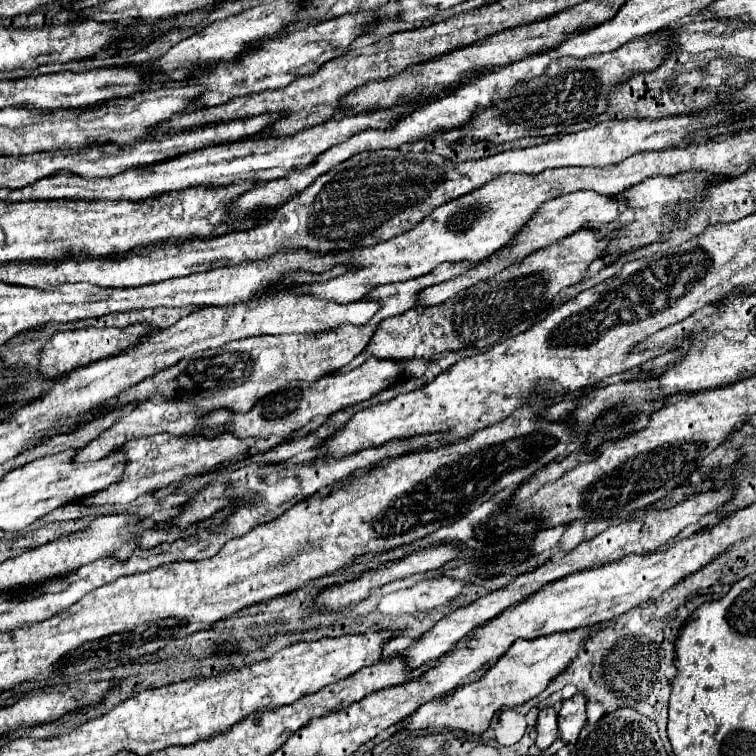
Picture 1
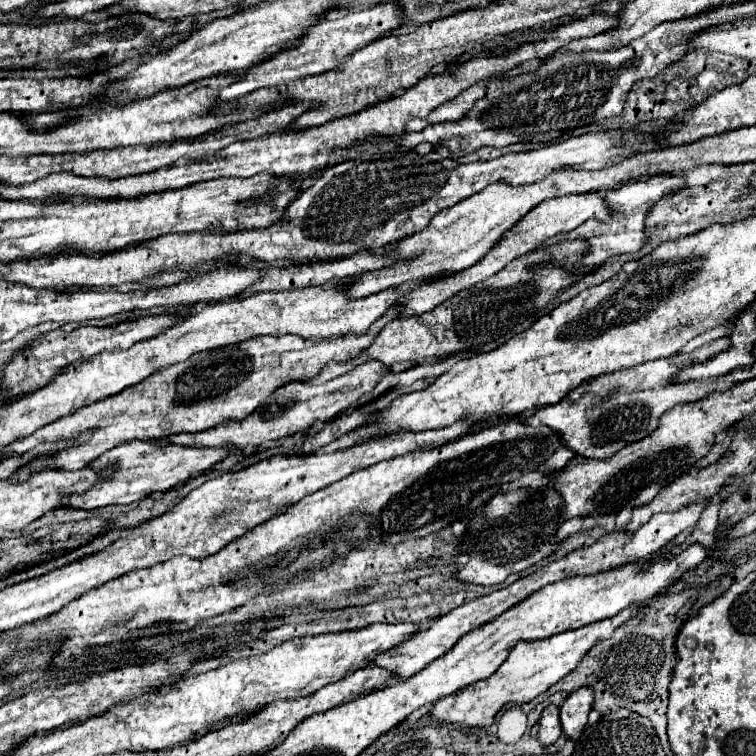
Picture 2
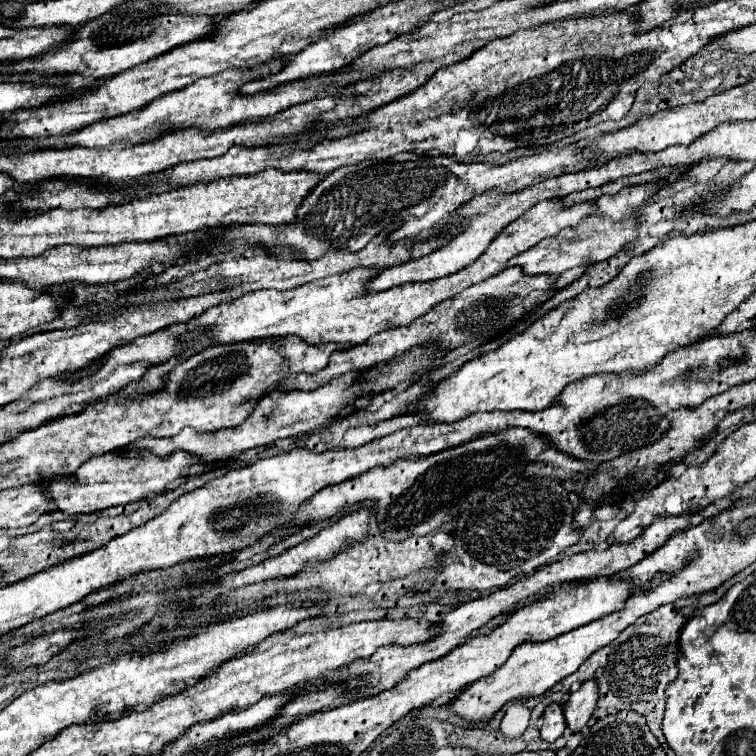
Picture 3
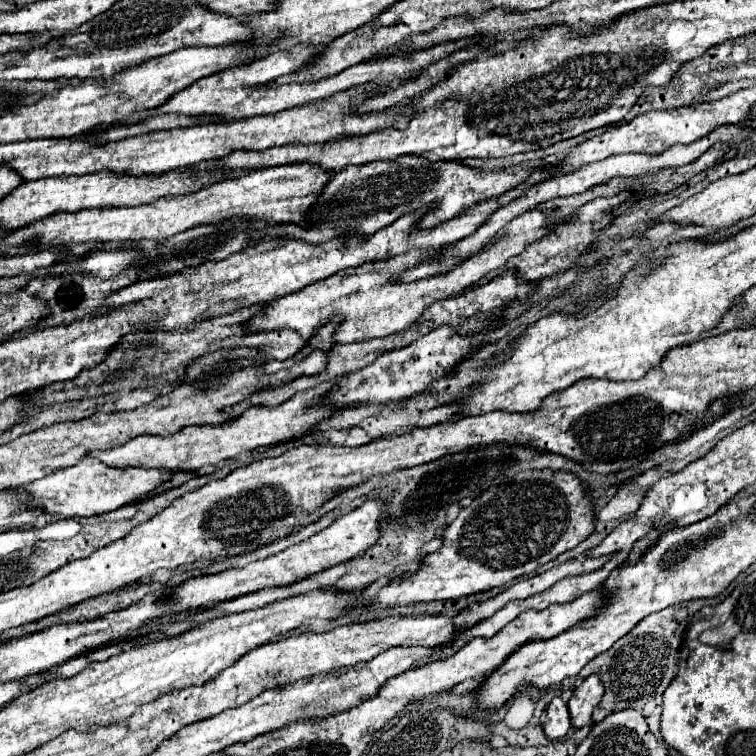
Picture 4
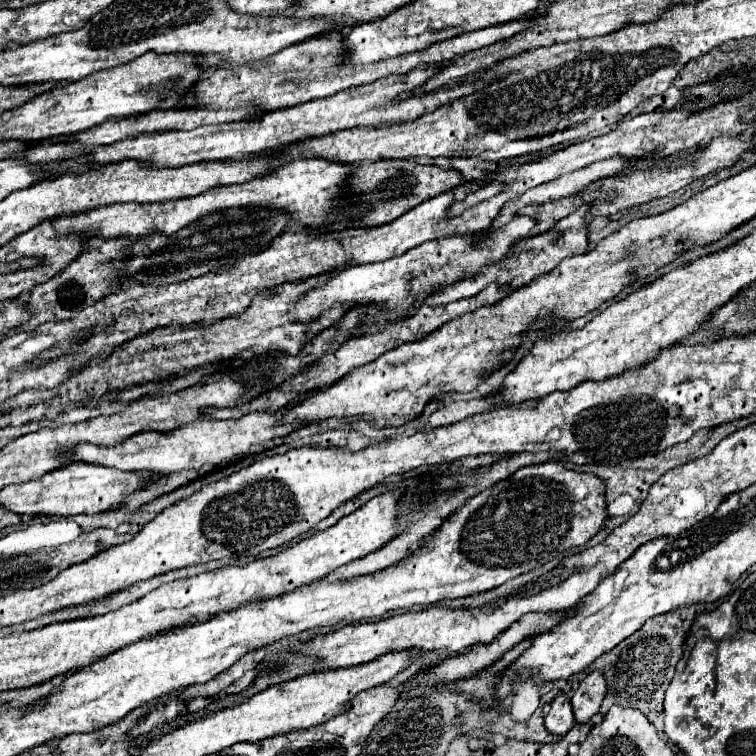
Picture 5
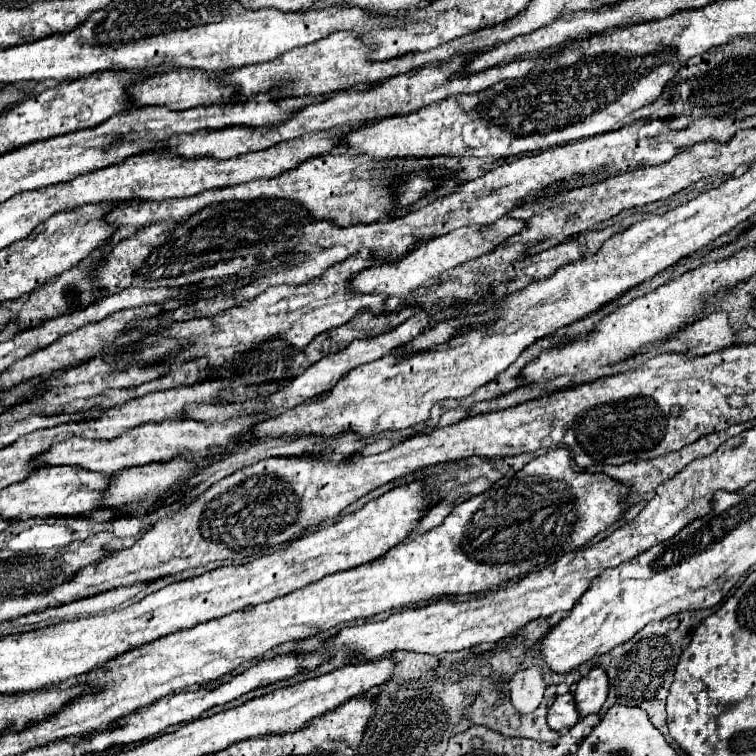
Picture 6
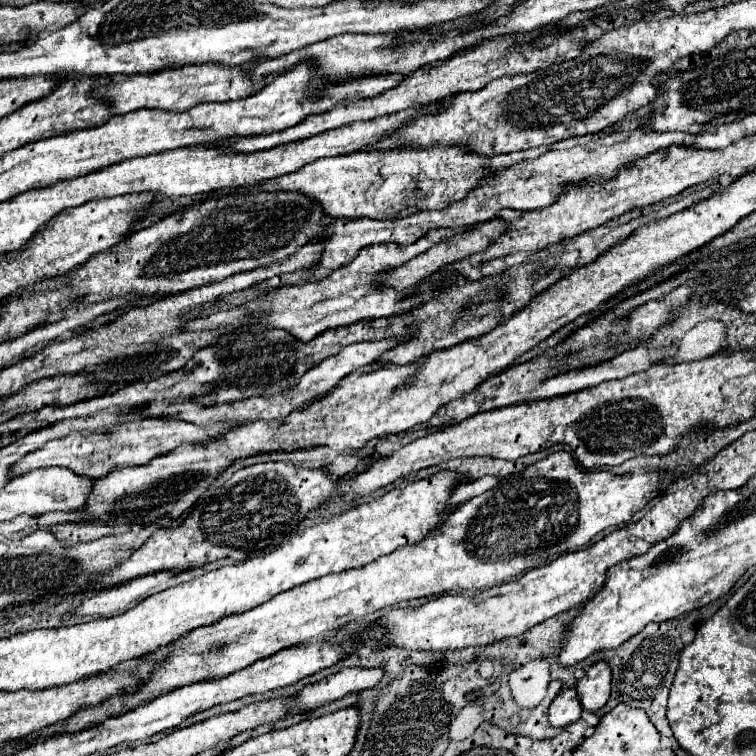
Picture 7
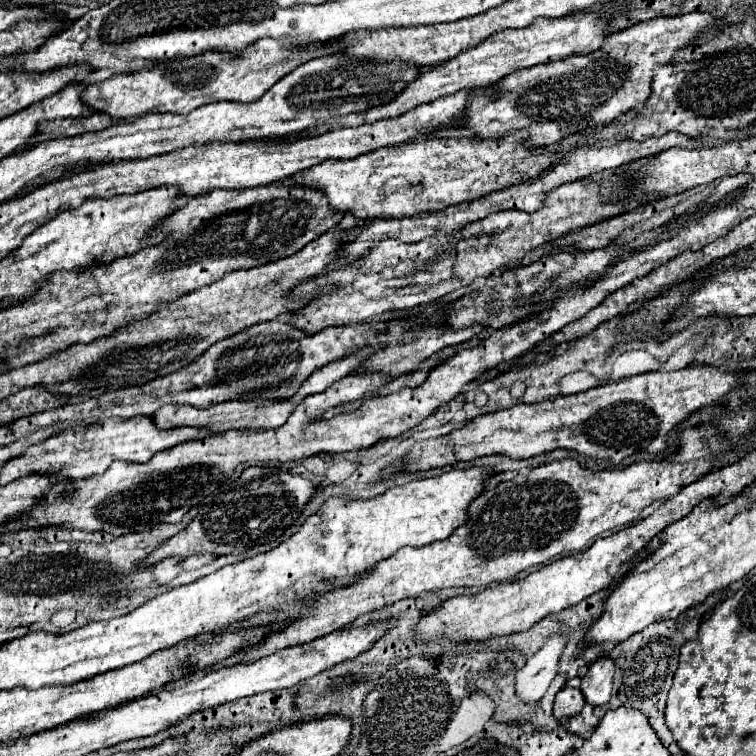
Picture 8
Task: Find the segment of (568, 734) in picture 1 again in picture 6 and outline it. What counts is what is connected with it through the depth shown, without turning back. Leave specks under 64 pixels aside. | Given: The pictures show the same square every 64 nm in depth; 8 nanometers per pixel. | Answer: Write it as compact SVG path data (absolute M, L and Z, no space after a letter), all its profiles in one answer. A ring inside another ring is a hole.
M592 668L576 686L574 700L580 718L588 714L598 714L608 696L608 676L602 668Z

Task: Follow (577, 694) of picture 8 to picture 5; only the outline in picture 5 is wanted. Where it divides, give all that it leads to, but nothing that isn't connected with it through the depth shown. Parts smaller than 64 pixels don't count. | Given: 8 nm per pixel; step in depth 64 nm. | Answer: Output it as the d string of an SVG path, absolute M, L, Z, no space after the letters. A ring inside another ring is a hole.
M558 694L550 706L550 712L544 718L546 730L554 736L566 736L574 726L574 714L570 700L564 694Z

